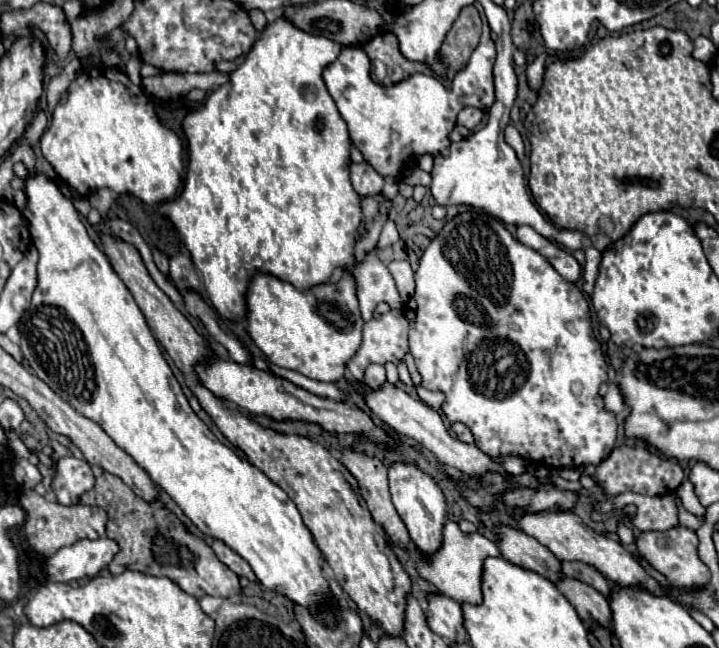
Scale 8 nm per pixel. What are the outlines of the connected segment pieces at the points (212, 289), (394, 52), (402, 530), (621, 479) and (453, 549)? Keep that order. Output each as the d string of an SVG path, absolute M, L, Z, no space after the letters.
M277 19L257 37L245 63L231 73L229 83L213 91L205 105L183 121L189 143L189 183L183 185L179 197L161 203L159 213L177 227L195 269L201 271L213 307L225 321L243 323L247 319L245 295L257 271L309 291L327 283L335 267L341 267L355 277L359 309L365 321L371 319L375 305L381 301L393 309L403 307L395 281L377 259L375 249L361 263L355 261L357 229L363 213L359 207L361 197L353 191L349 179L351 139L347 123L321 79L321 71L337 59L339 51L339 43L303 33L289 21Z
M391 31L379 33L369 41L363 51L369 55L373 71L371 77L381 85L397 83L413 73L427 73L423 63L407 61L399 51L399 41Z
M343 451L341 463L359 481L361 495L367 501L373 519L381 523L387 537L391 537L391 541L399 541L399 545L411 545L407 527L391 503L387 467L375 457L367 457L363 453L353 453L353 451Z
M617 447L611 455L597 467L597 481L603 485L605 493L619 495L625 491L641 493L641 495L669 495L677 491L683 481L683 469L675 459L665 459L651 455L643 447Z
M447 521L445 529L443 529L443 547L435 553L435 557L431 561L425 561L421 555L415 553L415 547L411 547L409 551L397 549L393 547L397 557L409 557L415 561L415 567L419 571L419 575L423 579L427 579L429 583L433 583L445 597L457 601L457 603L469 603L469 605L479 605L479 601L483 601L481 595L481 577L483 577L483 561L487 557L501 557L501 549L489 541L487 537L483 537L481 533L463 533L455 521Z

